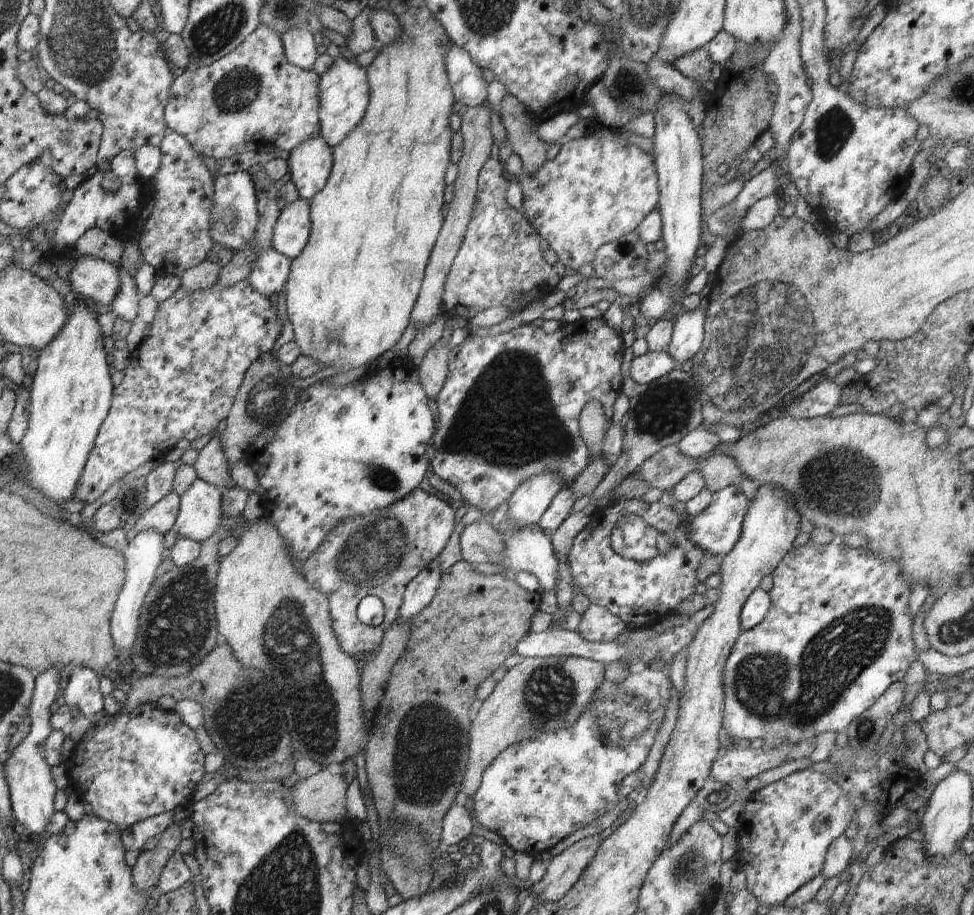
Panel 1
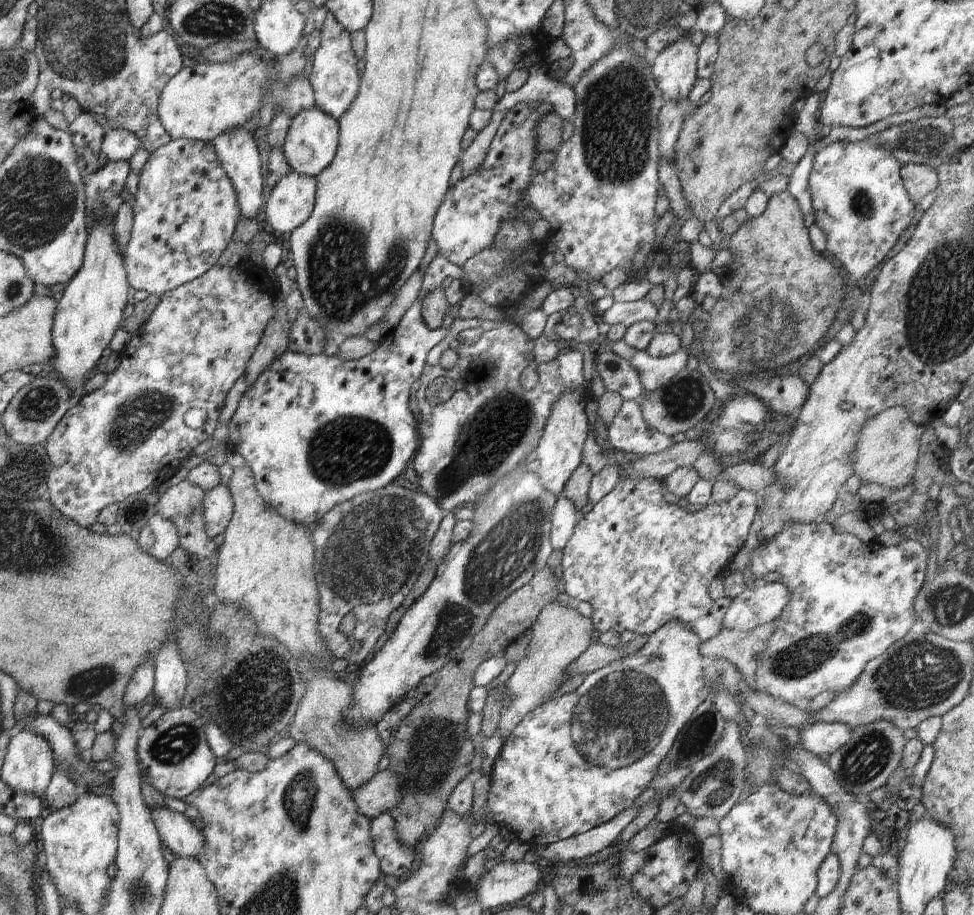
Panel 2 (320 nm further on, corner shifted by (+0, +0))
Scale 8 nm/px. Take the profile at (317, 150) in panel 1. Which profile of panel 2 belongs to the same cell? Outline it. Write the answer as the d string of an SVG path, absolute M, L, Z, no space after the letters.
M314 105L291 118L282 147L292 171L315 178L334 160L338 143L339 122Z

